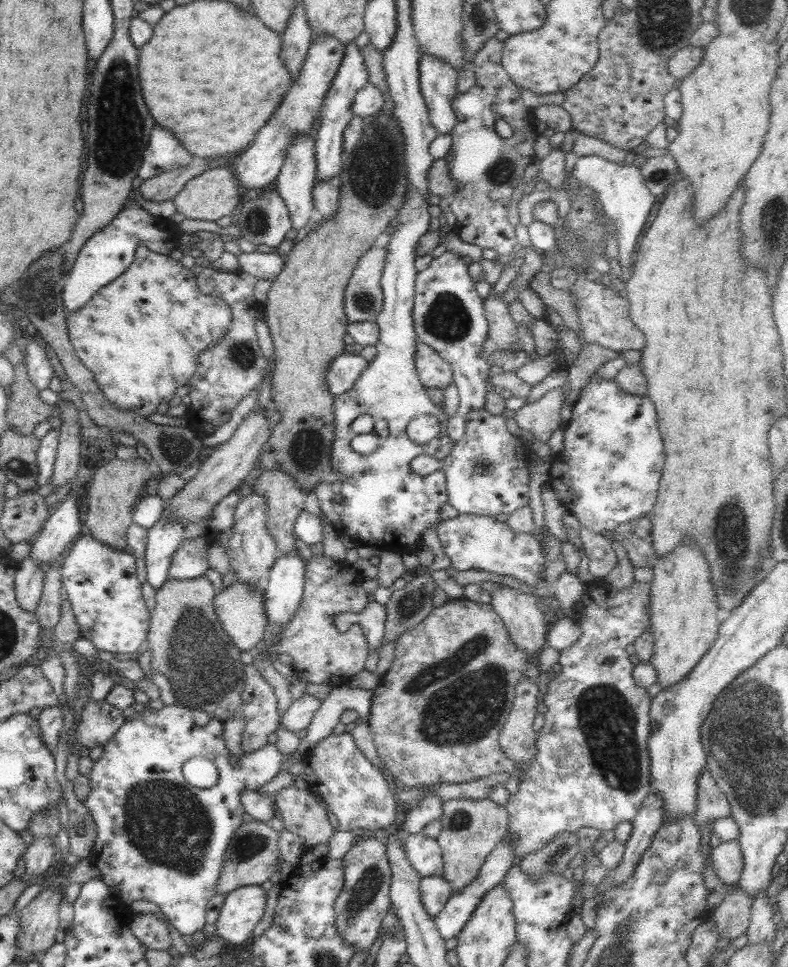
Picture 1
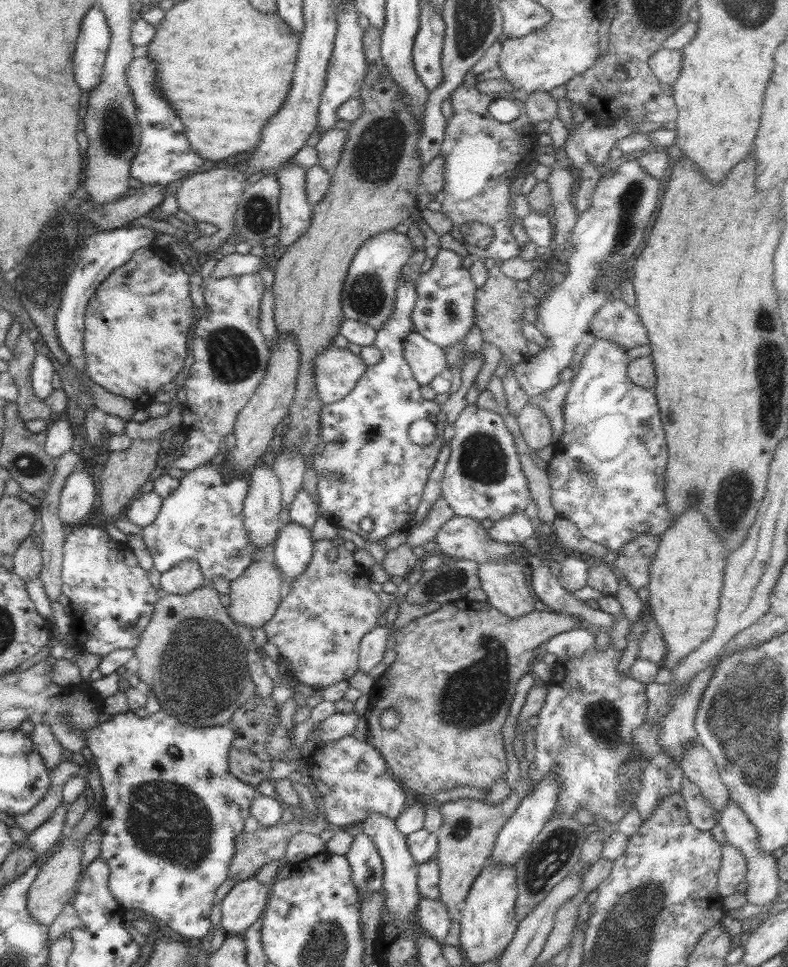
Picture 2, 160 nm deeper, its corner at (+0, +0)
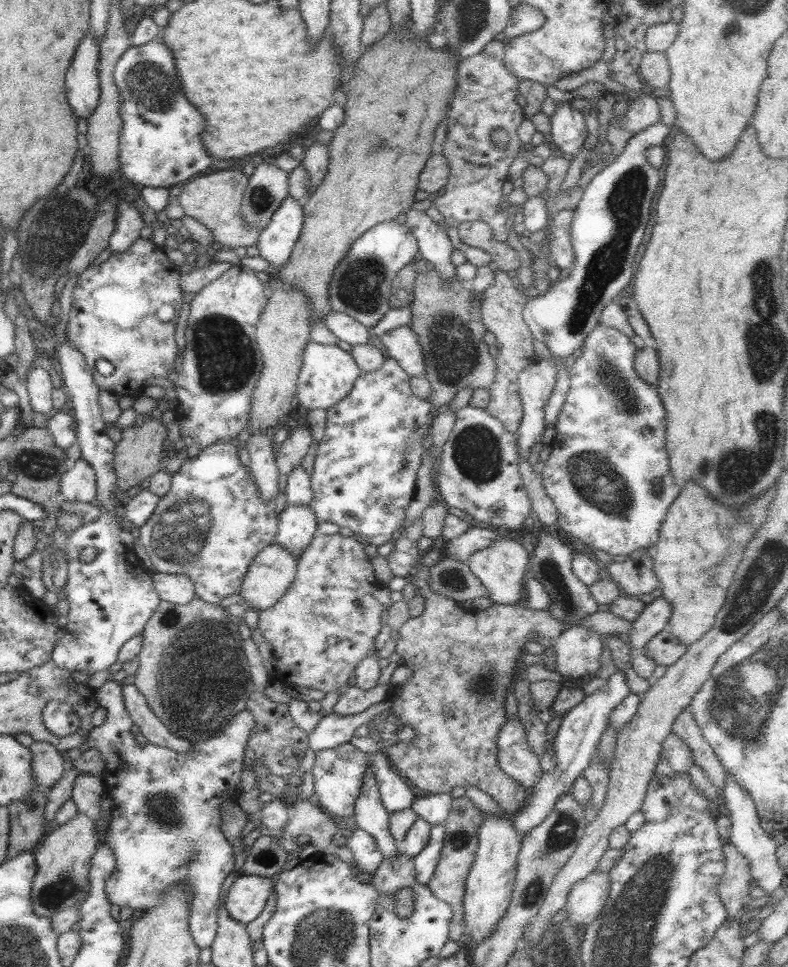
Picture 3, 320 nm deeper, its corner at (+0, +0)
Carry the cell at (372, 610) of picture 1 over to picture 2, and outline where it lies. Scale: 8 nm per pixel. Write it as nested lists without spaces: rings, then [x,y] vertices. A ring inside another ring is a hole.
[[[378,625],[361,638],[359,644],[359,657],[357,671],[368,674],[376,664],[380,664],[386,646],[388,646],[388,635],[392,634],[391,627]]]

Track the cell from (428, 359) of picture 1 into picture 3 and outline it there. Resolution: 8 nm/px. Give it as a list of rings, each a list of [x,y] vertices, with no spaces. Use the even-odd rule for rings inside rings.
[[[403,325],[389,330],[379,336],[379,342],[387,356],[391,356],[409,376],[425,376],[425,358],[418,335],[409,327]]]

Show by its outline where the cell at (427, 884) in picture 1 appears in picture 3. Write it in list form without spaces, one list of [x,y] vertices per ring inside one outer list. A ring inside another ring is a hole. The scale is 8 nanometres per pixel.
[[[441,824],[431,827],[430,838],[424,850],[420,851],[413,859],[415,864],[415,877],[420,884],[427,886],[438,864],[445,837],[445,828]]]

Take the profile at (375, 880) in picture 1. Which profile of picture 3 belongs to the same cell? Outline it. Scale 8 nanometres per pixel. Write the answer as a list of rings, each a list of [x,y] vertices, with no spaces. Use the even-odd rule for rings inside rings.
[[[356,828],[347,837],[347,848],[353,855],[358,867],[373,875],[378,865],[383,861],[384,855],[378,848],[377,842],[371,834],[361,828]]]

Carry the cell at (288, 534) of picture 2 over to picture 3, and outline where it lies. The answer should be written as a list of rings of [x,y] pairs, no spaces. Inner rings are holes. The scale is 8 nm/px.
[[[288,506],[278,518],[275,542],[298,558],[317,533],[319,520],[309,506]]]

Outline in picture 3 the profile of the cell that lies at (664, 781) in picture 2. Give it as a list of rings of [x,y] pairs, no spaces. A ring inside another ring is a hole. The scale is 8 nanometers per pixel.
[[[670,733],[663,742],[662,754],[658,761],[655,774],[670,776],[673,774],[684,774],[693,766],[693,756],[686,743]]]

